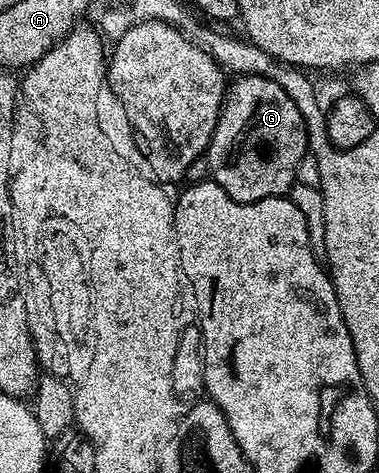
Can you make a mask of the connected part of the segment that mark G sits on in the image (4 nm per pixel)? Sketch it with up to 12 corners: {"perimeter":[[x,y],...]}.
{"perimeter":[[265,76],[228,85],[207,149],[240,204],[285,196],[309,152]]}

